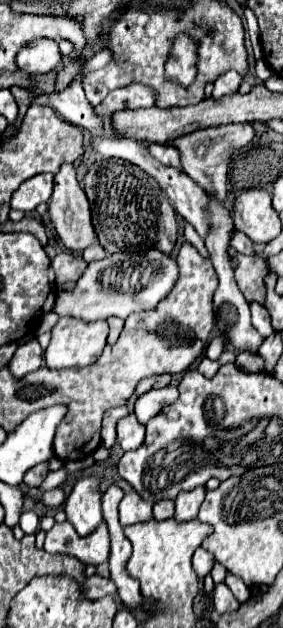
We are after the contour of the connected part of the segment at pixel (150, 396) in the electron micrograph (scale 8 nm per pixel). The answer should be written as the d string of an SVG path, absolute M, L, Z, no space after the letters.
M164 387L164 389L150 389L142 397L138 397L134 415L136 419L146 425L152 417L158 415L158 411L178 399L178 389L176 387Z

